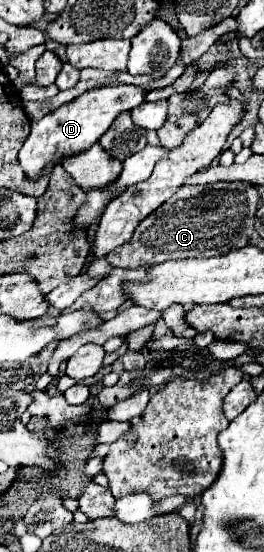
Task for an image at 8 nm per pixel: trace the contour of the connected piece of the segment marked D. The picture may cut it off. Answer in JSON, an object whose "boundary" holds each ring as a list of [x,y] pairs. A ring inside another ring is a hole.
{"boundary":[[[108,86],[108,88],[94,88],[86,94],[78,96],[74,102],[60,106],[58,110],[46,114],[42,120],[32,122],[32,132],[28,140],[24,142],[18,160],[20,166],[30,180],[38,180],[42,172],[52,164],[60,164],[62,158],[76,156],[94,142],[110,128],[110,124],[120,116],[122,112],[130,112],[138,104],[144,102],[146,92],[138,86]]]}

